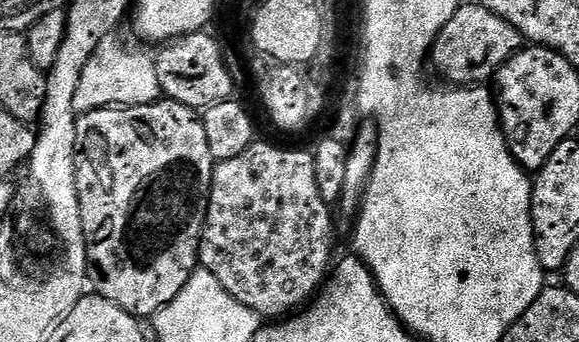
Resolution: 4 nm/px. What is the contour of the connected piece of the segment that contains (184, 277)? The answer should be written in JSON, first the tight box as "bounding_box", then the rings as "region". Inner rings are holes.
{"bounding_box":[77,97,216,317],"region":[[[163,97],[137,107],[103,107],[77,121],[77,189],[87,238],[89,283],[94,294],[136,317],[154,317],[200,266],[199,242],[207,224],[216,159],[209,153],[205,125],[194,107]]]}

